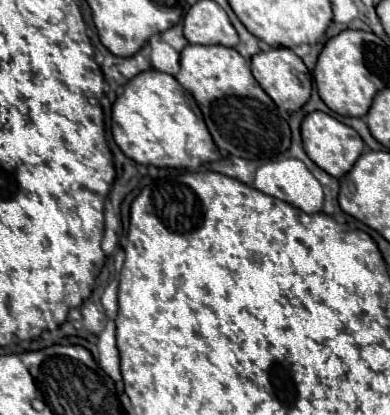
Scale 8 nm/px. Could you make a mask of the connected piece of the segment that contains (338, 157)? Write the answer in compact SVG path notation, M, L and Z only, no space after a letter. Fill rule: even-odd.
M314 111L314 113L308 113L302 121L302 143L304 143L304 151L306 155L320 167L324 169L328 175L332 177L344 177L352 165L356 163L356 159L362 155L364 151L364 141L360 139L360 135L344 125L342 121L334 119L332 115L328 113L322 113L322 111Z

